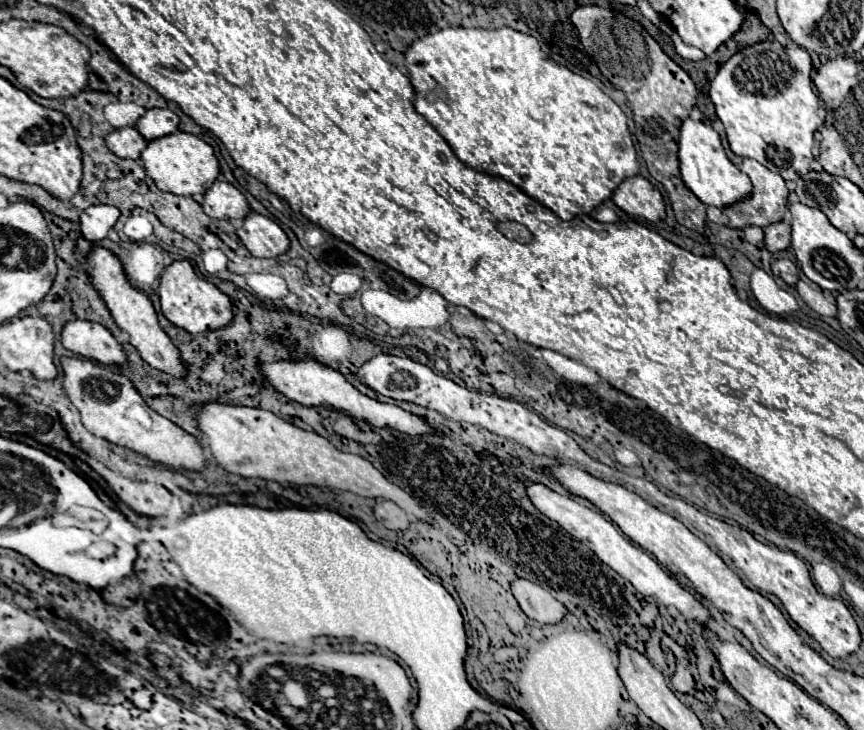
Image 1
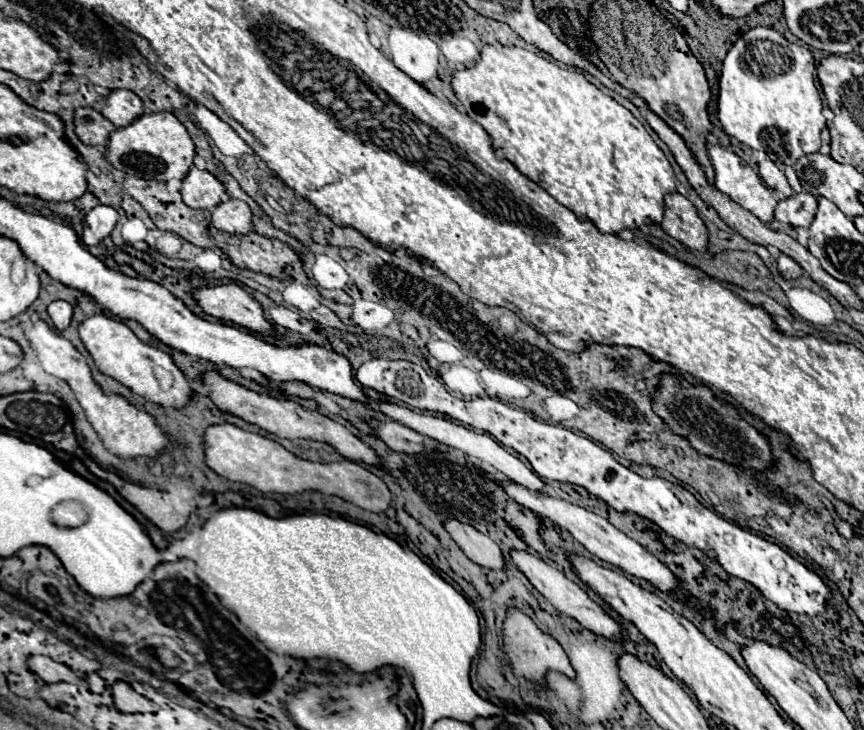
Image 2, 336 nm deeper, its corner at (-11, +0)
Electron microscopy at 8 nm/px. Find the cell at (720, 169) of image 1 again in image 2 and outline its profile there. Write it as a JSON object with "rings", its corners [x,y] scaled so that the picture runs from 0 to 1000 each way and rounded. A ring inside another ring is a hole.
{"rings":[[[818,196],[818,207],[823,215],[823,223],[828,229],[828,256],[839,264],[844,273],[848,273],[853,281],[858,281],[860,286],[869,289],[874,297],[878,297],[883,305],[895,303],[895,289],[897,289],[897,270],[892,267],[892,262],[885,256],[885,251],[881,248],[881,242],[860,221],[858,215],[853,215],[848,207],[834,201],[834,199],[823,199]]]}

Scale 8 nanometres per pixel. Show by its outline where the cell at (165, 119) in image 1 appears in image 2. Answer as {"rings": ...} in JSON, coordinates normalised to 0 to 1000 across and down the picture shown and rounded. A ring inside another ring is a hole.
{"rings":[[[138,122],[138,125],[128,125],[126,133],[122,133],[122,147],[117,149],[117,155],[133,168],[135,174],[147,174],[152,171],[159,160],[168,158],[166,149],[166,138],[147,122]]]}

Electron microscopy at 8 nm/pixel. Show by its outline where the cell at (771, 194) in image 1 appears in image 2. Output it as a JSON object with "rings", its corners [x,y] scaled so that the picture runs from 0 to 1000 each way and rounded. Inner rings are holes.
{"rings":[[[885,218],[885,221],[878,223],[878,240],[881,240],[881,245],[885,248],[885,253],[888,253],[892,262],[897,262],[904,273],[911,273],[911,270],[918,267],[918,259],[916,259],[916,253],[911,251],[909,237],[906,237],[892,218]]]}

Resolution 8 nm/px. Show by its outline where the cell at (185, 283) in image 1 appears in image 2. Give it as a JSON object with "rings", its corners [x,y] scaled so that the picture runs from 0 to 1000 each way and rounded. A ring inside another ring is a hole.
{"rings":[[[274,388],[228,393],[223,396],[223,410],[235,429],[249,437],[267,440],[272,445],[304,459],[316,456],[316,448],[304,434],[302,418]]]}

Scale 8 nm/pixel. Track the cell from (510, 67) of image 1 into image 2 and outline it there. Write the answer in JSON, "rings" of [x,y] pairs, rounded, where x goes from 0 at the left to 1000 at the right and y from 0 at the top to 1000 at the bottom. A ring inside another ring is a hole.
{"rings":[[[561,62],[557,81],[547,92],[524,100],[522,119],[538,155],[566,182],[573,212],[591,221],[603,240],[628,256],[649,281],[661,286],[668,300],[684,303],[696,319],[719,319],[749,303],[765,303],[767,267],[781,262],[777,223],[758,199],[747,171],[709,133],[696,127],[675,100],[652,95],[603,64]]]}

